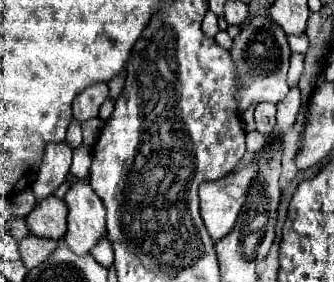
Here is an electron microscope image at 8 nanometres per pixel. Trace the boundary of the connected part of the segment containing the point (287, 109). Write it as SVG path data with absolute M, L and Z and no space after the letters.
M292 86L288 96L278 104L278 114L276 114L278 124L276 124L274 134L286 134L286 130L294 124L298 112L300 112L300 104L302 104L300 90L298 90L298 86Z

